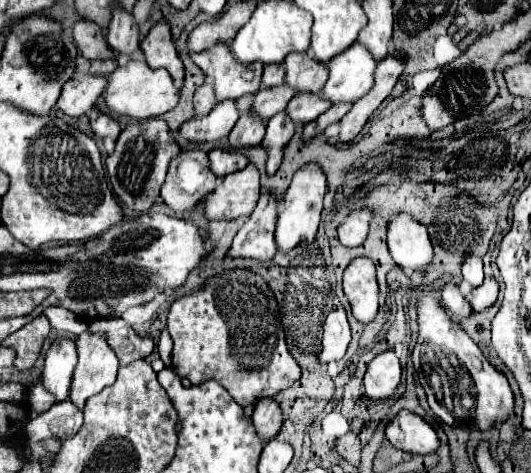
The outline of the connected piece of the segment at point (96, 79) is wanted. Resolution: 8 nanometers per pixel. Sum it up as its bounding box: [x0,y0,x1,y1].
[57,71,107,117]

